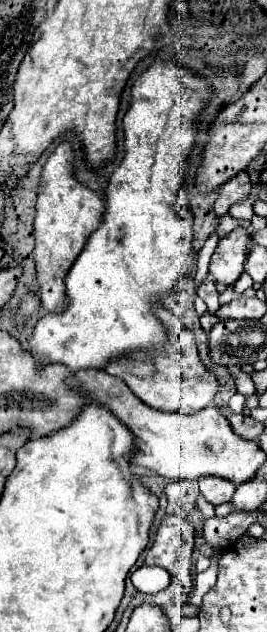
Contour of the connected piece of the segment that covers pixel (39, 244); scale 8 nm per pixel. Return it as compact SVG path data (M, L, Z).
M61 143L47 159L41 175L41 189L37 195L37 217L35 217L35 263L39 281L39 299L45 311L61 311L65 307L65 275L83 251L89 235L101 225L105 203L91 189L83 187L73 179L73 147Z

